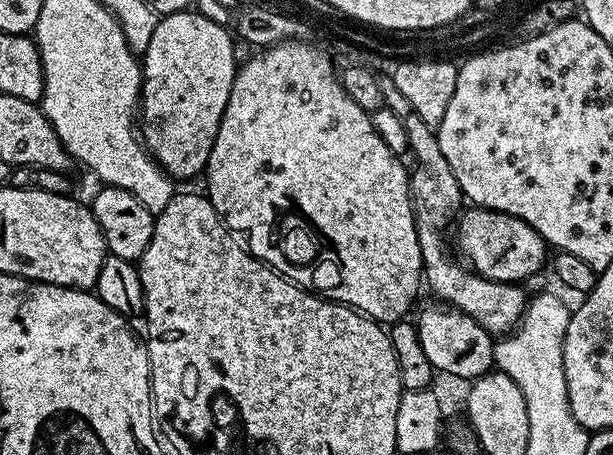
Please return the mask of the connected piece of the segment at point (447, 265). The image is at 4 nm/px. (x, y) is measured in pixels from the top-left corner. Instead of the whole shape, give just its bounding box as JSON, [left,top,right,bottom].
[381,74,528,338]

